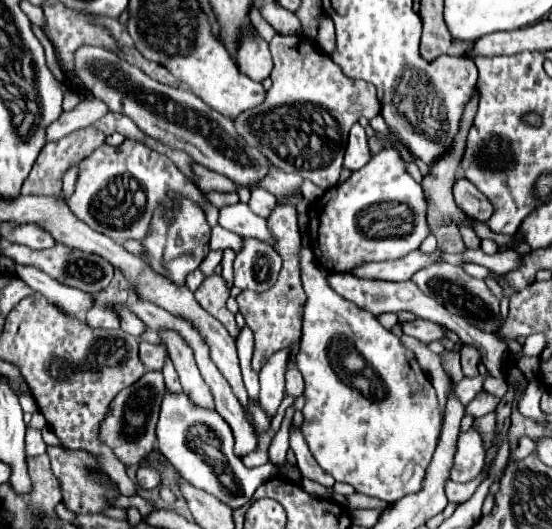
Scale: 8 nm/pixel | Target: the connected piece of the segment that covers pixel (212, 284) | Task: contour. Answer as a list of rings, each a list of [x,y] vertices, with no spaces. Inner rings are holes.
[[[220,275],[206,277],[194,295],[196,295],[196,301],[202,305],[202,309],[206,309],[210,315],[214,315],[232,337],[239,334],[235,315],[226,309],[226,299],[230,297],[230,291],[226,289],[224,279]]]

